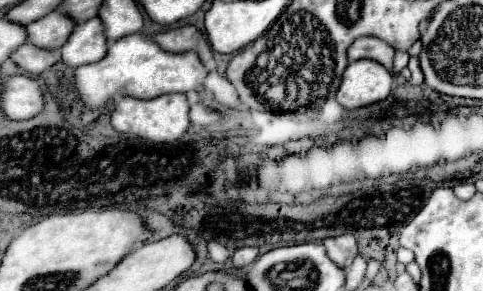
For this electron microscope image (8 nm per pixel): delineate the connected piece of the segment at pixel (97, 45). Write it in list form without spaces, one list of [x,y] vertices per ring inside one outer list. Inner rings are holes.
[[[98,17],[78,23],[70,33],[66,45],[60,49],[60,57],[68,67],[100,61],[108,51],[102,21]]]

